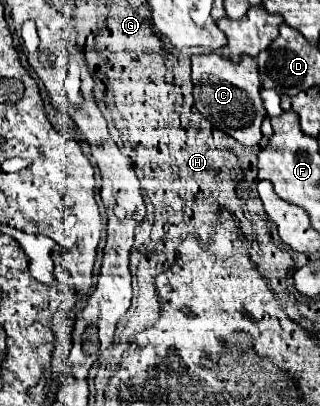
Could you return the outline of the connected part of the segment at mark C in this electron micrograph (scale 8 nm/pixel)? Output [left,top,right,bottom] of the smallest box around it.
[193,53,265,145]

